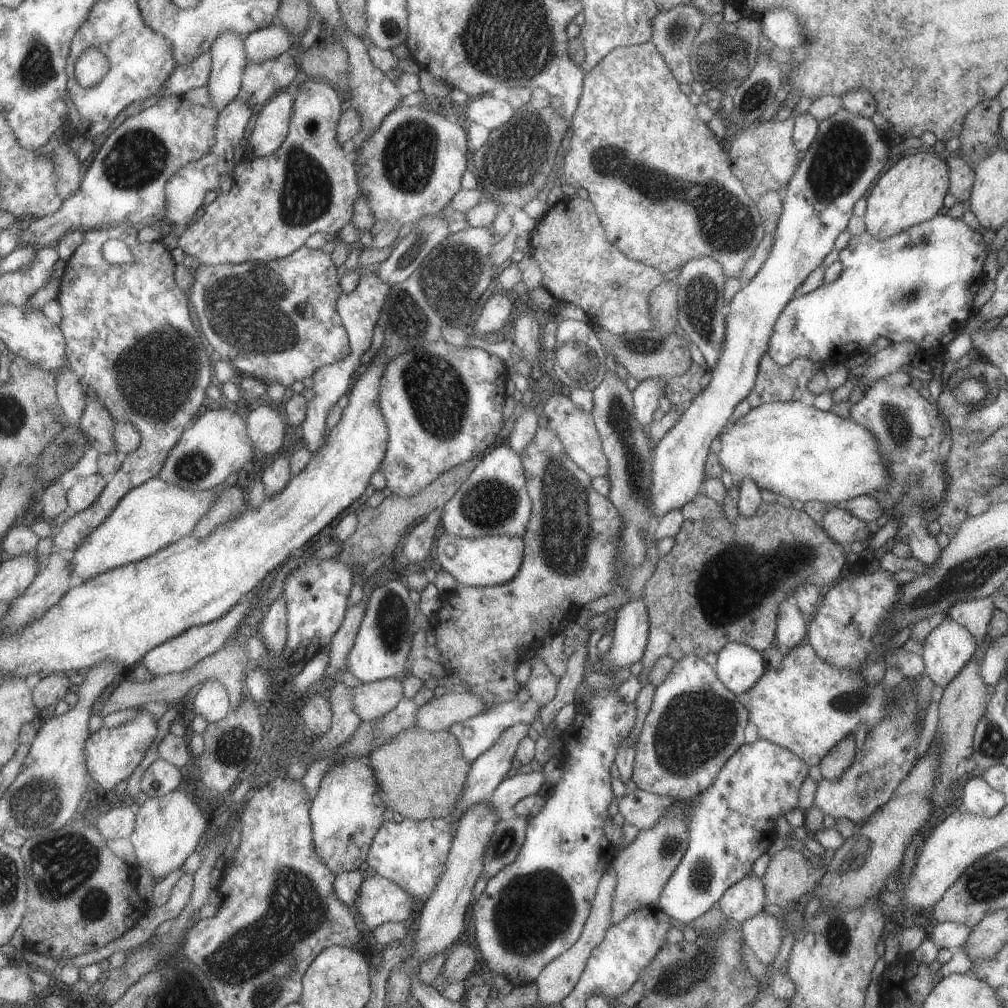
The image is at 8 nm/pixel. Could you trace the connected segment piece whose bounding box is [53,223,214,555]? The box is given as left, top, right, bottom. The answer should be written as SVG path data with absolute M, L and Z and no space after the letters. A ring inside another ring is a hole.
M131 223L89 229L84 234L82 244L76 248L62 274L62 284L56 302L63 306L64 320L60 328L67 340L68 366L79 374L79 379L87 396L93 395L103 400L107 410L118 422L131 422L142 433L142 444L132 454L123 456L121 470L109 479L101 498L87 510L76 513L67 520L60 532L53 538L53 550L66 555L73 553L85 538L114 514L115 508L127 494L159 477L171 450L179 444L183 434L200 417L199 412L208 398L208 390L213 383L213 366L209 352L203 344L201 330L193 322L189 293L176 282L175 258L160 240L151 243L139 240L140 228ZM107 240L123 240L131 252L132 262L111 264L103 256L103 246Z

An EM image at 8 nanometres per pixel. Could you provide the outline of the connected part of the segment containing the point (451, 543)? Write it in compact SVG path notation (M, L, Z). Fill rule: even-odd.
M442 531L437 539L438 563L458 583L475 588L499 586L511 582L521 570L526 558L526 546L519 536L487 536L487 538L457 538Z

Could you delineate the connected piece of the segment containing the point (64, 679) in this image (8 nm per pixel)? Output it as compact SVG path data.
M58 673L36 679L33 682L36 706L39 709L47 708L48 706L56 706L59 700L66 700L70 695L69 688L71 688L69 677L68 673Z

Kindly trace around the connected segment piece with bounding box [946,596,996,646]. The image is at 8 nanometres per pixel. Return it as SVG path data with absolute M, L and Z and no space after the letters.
M989 596L979 600L955 602L947 611L946 616L963 626L975 640L976 646L983 646L985 635L988 634L989 620L996 608Z

